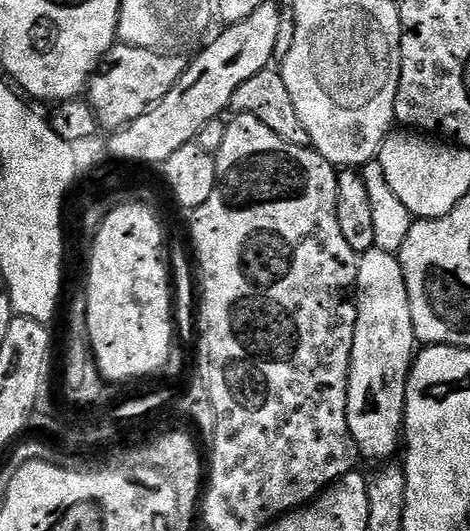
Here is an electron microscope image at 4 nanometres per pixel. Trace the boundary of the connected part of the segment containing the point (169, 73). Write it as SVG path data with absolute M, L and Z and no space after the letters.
M113 46L106 55L104 74L103 70L93 74L86 91L86 99L92 105L91 113L99 125L108 132L123 130L152 106L157 106L182 76L186 62L180 58L183 57L179 53L159 54L137 46Z

